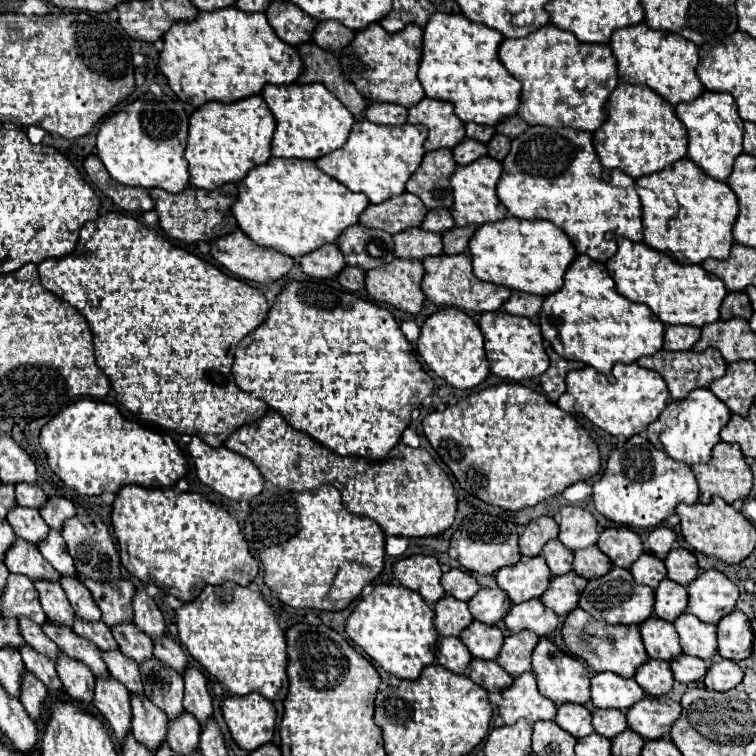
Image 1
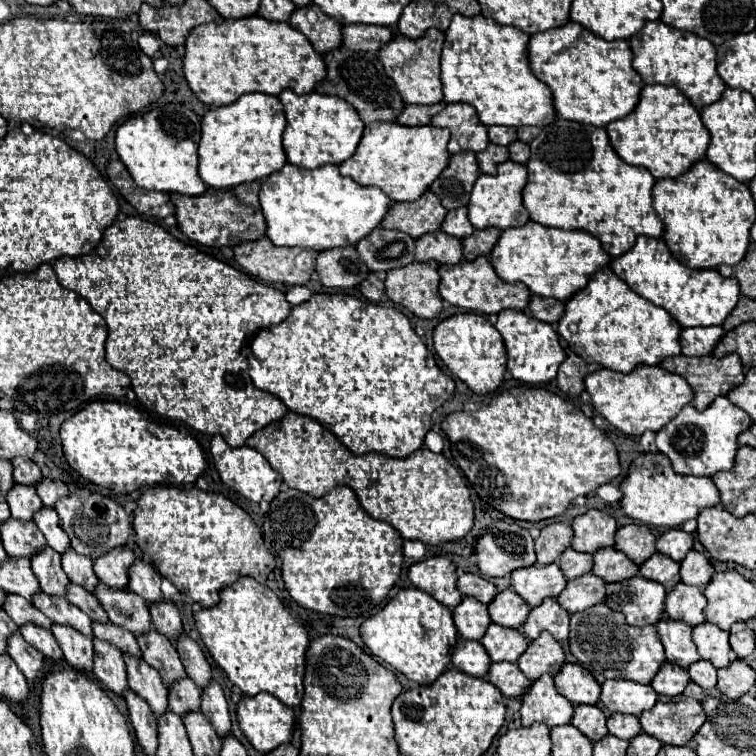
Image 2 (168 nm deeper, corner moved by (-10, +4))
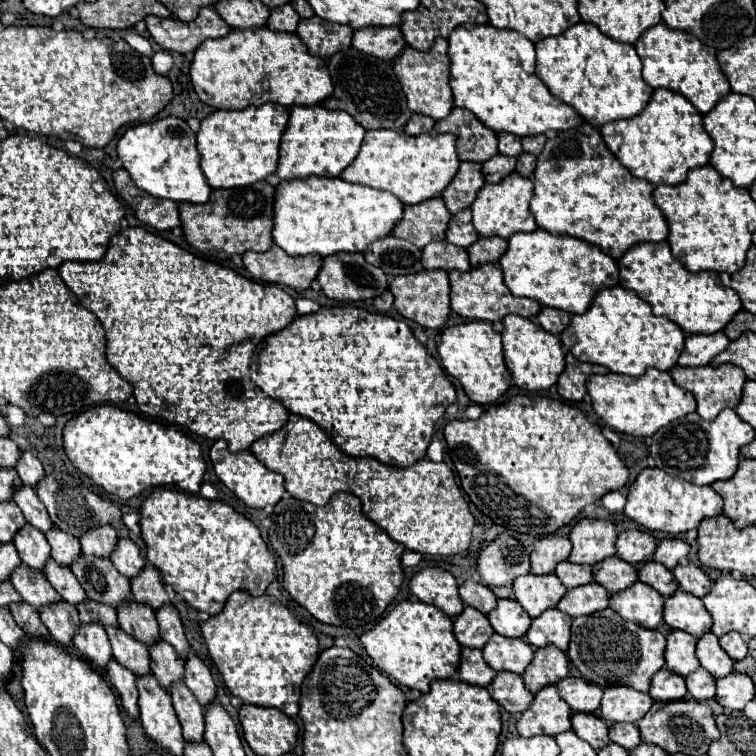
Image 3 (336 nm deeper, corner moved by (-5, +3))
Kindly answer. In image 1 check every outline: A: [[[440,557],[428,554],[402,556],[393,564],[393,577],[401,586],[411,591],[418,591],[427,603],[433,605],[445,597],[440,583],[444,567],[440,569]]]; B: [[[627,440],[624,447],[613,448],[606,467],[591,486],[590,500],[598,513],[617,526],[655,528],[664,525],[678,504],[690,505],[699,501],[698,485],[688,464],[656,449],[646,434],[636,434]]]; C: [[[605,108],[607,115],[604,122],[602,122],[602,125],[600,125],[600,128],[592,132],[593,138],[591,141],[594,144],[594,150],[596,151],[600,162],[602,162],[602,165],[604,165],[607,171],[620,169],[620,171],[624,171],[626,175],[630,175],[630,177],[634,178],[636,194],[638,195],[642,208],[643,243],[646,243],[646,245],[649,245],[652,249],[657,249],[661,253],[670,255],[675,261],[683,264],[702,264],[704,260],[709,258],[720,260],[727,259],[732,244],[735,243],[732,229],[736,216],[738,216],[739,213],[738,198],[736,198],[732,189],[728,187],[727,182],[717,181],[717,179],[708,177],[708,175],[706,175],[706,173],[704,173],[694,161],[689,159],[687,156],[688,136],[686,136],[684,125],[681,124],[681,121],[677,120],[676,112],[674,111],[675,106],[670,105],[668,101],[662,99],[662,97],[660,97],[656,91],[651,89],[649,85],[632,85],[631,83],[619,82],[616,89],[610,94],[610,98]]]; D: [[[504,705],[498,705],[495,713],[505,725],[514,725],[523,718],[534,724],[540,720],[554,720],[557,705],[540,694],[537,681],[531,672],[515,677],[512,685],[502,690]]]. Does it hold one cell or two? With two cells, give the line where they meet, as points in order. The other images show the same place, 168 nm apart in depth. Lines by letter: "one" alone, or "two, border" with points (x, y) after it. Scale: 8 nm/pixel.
A: one
B: one
C: two, border (687, 156), (674, 161), (661, 170), (644, 174), (635, 180)
D: one

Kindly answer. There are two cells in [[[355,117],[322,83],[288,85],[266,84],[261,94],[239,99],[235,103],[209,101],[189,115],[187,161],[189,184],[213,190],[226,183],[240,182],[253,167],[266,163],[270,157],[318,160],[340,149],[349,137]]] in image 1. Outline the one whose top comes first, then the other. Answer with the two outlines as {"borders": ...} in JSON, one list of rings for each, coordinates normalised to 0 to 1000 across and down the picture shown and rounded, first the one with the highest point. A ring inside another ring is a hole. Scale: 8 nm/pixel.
{"borders":[[[[426,110],[352,111],[345,122],[365,160],[358,202],[368,209],[421,212],[450,197],[462,181],[470,155]]],[[[345,124],[316,131],[311,136],[276,134],[250,152],[247,213],[250,243],[263,250],[282,251],[299,242],[317,241],[335,221],[352,216],[358,202],[358,187],[365,160]]]]}

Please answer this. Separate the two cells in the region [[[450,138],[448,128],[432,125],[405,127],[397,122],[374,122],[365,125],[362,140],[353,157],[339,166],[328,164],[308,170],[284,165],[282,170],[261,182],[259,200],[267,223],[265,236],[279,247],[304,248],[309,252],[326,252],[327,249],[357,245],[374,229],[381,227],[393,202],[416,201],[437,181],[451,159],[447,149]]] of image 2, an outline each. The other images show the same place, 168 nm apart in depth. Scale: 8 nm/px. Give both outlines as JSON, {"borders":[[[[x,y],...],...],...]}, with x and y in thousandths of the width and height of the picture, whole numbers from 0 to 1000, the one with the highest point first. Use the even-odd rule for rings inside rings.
{"borders":[[[[525,161],[489,163],[483,165],[467,208],[448,218],[448,226],[475,245],[500,247],[519,267],[550,266],[591,224],[597,210],[591,197],[595,183],[593,169],[571,165],[536,168]]],[[[435,217],[410,225],[376,218],[373,225],[347,238],[343,265],[353,295],[351,312],[369,327],[402,328],[409,333],[431,333],[433,329],[472,324],[495,303],[504,300],[520,271],[519,263],[500,247],[475,245],[450,230],[448,220]]]]}

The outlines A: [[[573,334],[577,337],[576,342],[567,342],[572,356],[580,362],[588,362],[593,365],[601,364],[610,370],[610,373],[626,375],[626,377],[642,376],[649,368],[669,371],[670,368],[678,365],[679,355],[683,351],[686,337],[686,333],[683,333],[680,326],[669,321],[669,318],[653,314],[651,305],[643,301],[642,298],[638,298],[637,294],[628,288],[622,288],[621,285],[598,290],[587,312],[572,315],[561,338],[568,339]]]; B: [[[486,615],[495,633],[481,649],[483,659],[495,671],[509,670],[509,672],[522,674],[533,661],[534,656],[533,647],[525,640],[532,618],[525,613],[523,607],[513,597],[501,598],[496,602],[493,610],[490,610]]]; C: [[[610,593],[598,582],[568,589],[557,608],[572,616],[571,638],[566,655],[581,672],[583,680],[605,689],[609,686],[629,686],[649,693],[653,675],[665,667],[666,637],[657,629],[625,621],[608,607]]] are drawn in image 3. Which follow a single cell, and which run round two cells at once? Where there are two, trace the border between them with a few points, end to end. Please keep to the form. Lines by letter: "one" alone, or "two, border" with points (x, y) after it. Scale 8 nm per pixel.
A: one
B: two, border (495, 633), (498, 632), (514, 638), (524, 638)
C: two, border (607, 607), (587, 615), (579, 615), (572, 618)

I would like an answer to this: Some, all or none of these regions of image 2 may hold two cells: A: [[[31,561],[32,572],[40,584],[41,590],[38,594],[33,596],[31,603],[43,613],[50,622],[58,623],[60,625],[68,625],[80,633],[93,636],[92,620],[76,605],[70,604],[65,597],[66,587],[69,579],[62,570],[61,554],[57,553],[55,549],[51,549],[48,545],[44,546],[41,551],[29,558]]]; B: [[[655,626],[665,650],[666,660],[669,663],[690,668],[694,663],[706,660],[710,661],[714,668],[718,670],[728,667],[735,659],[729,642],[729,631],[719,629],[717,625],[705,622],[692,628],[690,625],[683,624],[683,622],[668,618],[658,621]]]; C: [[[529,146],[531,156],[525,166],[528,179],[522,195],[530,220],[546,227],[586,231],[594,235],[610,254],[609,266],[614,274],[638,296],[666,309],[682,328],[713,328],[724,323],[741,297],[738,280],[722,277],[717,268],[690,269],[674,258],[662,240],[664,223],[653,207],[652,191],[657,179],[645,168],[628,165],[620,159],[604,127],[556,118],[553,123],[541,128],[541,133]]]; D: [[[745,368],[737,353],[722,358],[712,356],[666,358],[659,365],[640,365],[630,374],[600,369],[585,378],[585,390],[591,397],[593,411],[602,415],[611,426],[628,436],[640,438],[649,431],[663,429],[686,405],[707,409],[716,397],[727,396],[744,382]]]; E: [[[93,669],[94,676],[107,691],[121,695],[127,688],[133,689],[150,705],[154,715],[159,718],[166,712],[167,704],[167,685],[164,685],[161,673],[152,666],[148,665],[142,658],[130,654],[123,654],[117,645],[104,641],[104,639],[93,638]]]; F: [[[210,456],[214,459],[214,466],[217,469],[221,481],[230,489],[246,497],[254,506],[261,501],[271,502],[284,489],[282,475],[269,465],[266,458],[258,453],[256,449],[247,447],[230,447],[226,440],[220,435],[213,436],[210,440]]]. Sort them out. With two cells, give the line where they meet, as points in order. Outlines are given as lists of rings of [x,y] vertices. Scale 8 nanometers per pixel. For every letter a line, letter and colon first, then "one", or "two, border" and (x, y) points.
A: two, border (40, 590), (49, 594), (64, 596)
B: two, border (693, 628), (692, 640), (701, 659)
C: two, border (661, 238), (640, 235), (625, 252), (611, 258)
D: two, border (658, 365), (681, 376), (689, 384), (693, 391), (691, 404)
E: two, border (123, 654), (122, 658), (129, 687)
F: one

